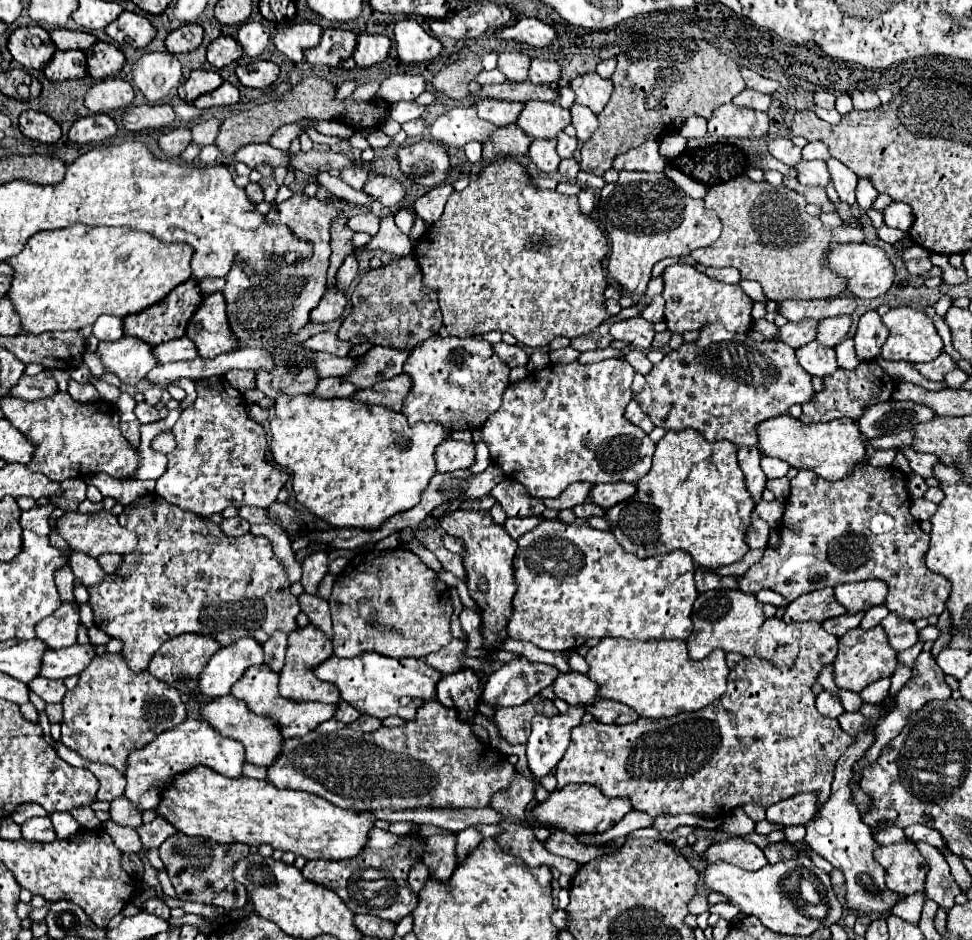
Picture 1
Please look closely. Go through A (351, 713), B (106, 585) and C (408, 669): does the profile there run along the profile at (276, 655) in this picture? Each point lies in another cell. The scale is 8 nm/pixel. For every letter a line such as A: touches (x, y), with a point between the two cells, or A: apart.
A: apart
B: touches (273, 632)
C: apart

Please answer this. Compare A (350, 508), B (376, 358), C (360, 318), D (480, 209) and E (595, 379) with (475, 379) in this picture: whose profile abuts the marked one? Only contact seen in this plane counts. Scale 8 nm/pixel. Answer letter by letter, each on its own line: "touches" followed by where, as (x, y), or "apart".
A: touches (425, 421)
B: touches (405, 361)
C: touches (423, 341)
D: touches (458, 337)
E: touches (499, 406)

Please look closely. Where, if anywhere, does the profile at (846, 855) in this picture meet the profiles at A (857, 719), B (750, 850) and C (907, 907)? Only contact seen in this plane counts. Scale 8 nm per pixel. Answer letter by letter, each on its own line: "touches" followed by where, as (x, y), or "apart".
A: touches (862, 728)
B: apart
C: touches (896, 903)

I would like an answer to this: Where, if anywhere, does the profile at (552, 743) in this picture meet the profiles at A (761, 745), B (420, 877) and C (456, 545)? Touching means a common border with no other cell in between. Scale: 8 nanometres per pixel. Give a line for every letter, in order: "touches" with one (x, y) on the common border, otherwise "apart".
A: touches (567, 746)
B: apart
C: apart

